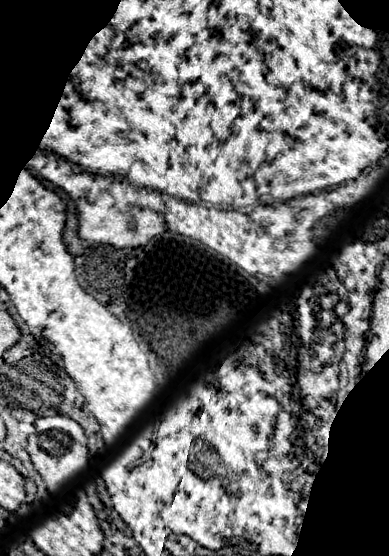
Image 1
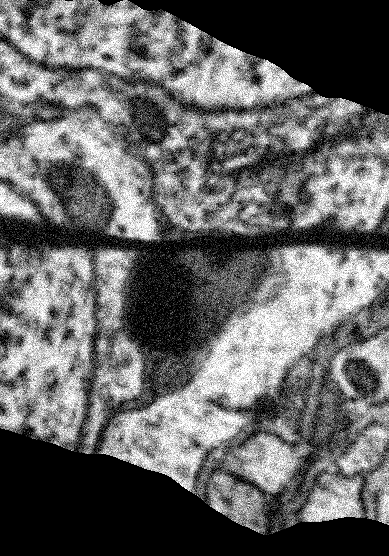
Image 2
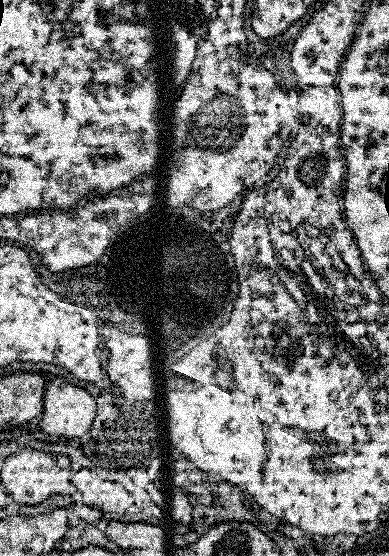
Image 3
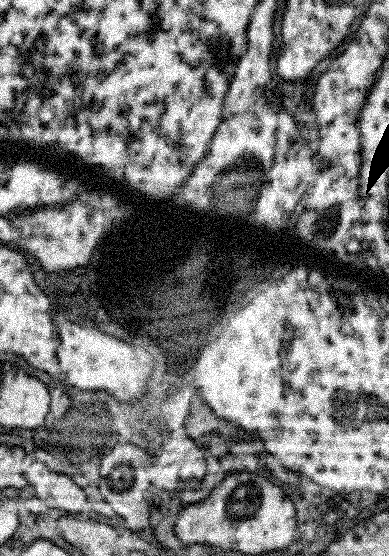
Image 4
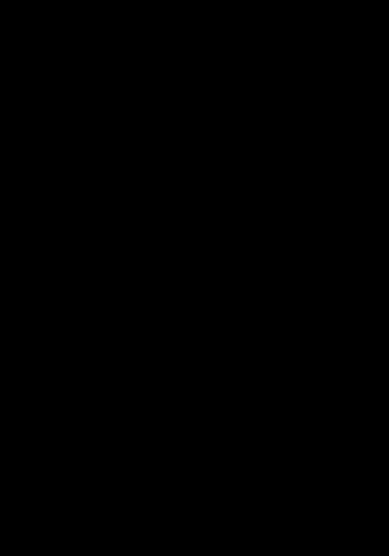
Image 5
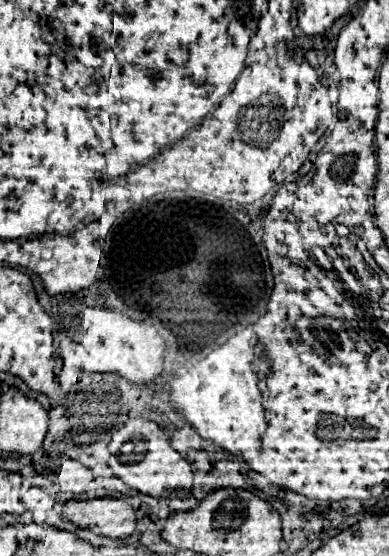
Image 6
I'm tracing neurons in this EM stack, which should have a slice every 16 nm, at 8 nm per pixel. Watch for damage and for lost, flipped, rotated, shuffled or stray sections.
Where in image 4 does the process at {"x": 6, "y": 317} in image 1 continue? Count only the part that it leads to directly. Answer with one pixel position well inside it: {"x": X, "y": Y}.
{"x": 23, "y": 403}

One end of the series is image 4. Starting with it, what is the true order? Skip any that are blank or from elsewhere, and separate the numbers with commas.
4, 6, 3, 2, 1

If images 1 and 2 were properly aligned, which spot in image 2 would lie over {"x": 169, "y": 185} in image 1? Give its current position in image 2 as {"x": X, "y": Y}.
{"x": 86, "y": 332}

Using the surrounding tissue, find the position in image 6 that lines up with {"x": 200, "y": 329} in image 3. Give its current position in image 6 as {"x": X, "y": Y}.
{"x": 239, "y": 317}

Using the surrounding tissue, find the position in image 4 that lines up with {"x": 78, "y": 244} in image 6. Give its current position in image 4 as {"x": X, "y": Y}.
{"x": 71, "y": 218}

